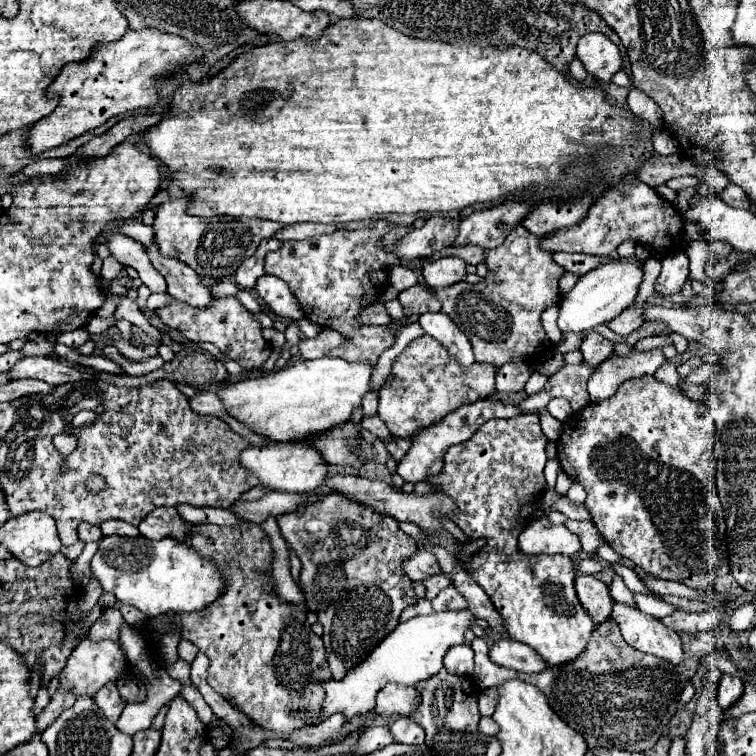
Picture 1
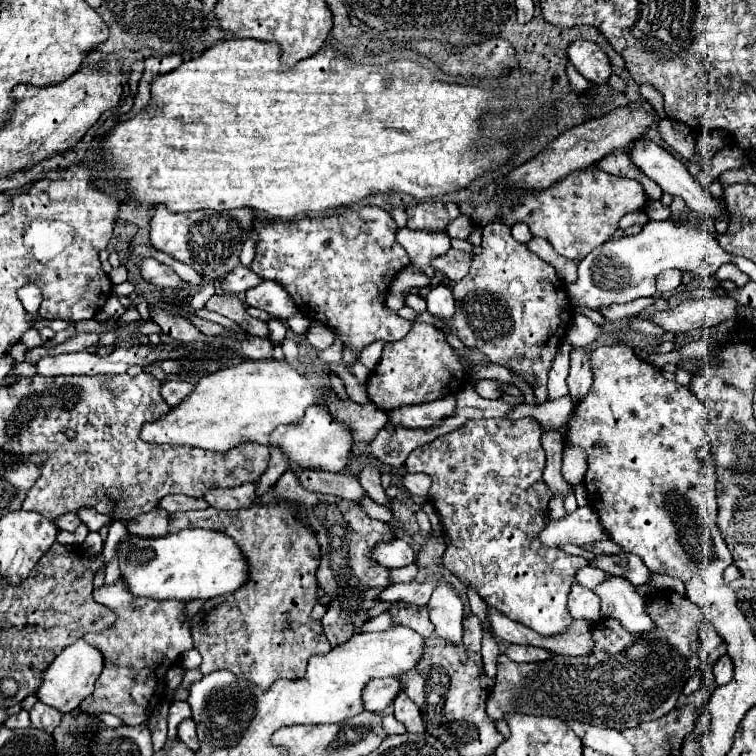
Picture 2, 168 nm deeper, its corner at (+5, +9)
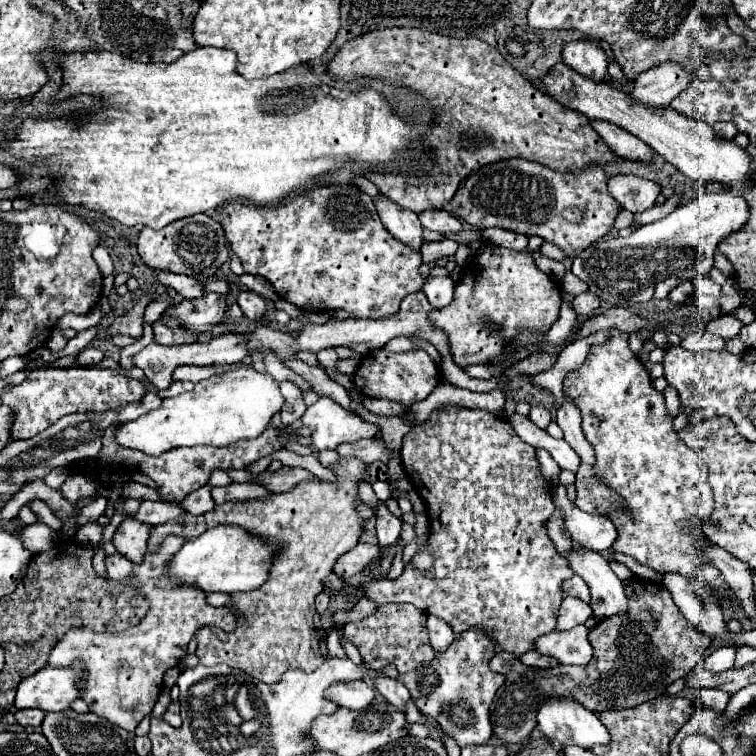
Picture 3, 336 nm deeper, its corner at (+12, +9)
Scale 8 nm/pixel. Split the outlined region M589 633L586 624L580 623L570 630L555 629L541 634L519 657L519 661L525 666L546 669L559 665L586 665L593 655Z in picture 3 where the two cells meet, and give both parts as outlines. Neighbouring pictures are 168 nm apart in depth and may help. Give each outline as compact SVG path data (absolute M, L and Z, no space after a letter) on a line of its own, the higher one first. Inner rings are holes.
M580 623L570 630L552 630L534 639L532 648L539 654L556 658L562 667L567 665L586 665L593 655L588 638L590 630Z
M532 647L528 648L527 652L524 652L524 654L519 657L519 661L525 664L525 666L535 668L550 669L561 665L561 662L558 662L556 658L539 654L539 652L536 652Z

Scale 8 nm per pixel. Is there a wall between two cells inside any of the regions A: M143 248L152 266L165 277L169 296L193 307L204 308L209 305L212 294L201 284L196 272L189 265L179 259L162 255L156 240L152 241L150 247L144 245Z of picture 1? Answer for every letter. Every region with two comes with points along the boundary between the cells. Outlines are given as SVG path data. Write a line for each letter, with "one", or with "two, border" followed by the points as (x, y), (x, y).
A: one

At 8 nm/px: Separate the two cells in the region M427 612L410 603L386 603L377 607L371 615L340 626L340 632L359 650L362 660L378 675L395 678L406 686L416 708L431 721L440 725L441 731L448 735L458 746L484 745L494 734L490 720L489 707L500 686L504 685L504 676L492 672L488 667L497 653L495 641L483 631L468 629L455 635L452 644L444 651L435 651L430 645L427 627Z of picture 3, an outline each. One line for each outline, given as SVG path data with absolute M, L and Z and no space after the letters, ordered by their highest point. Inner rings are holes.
M386 603L377 607L364 620L343 624L340 632L355 645L371 670L381 670L391 663L400 673L408 673L434 658L435 650L429 641L427 616L425 610L410 603Z
M468 629L455 635L452 644L444 651L435 651L434 658L418 665L415 670L400 673L388 663L377 671L378 675L395 678L406 686L416 708L431 721L440 725L441 731L448 735L458 746L484 745L494 734L490 720L489 707L500 686L504 685L504 676L492 672L488 667L497 653L495 641L483 631Z

